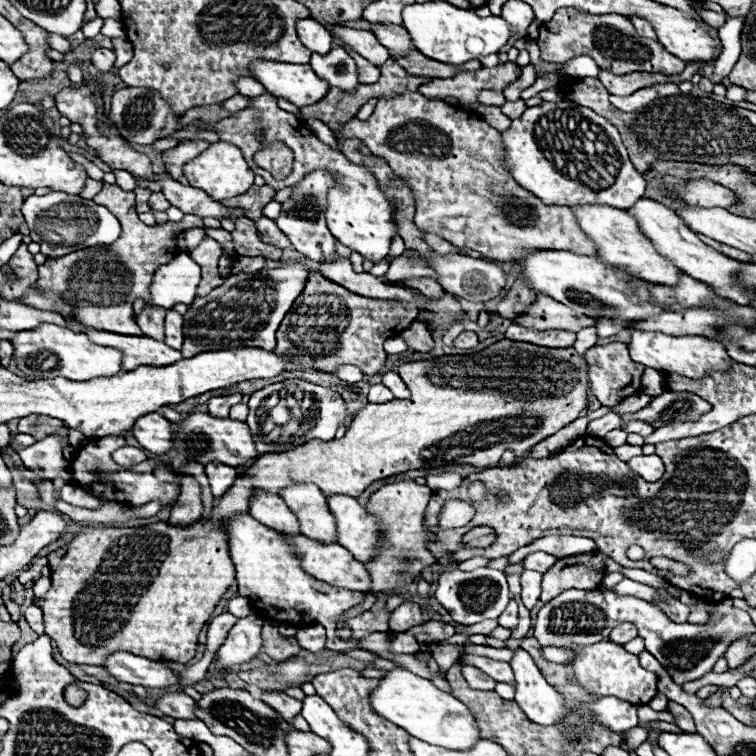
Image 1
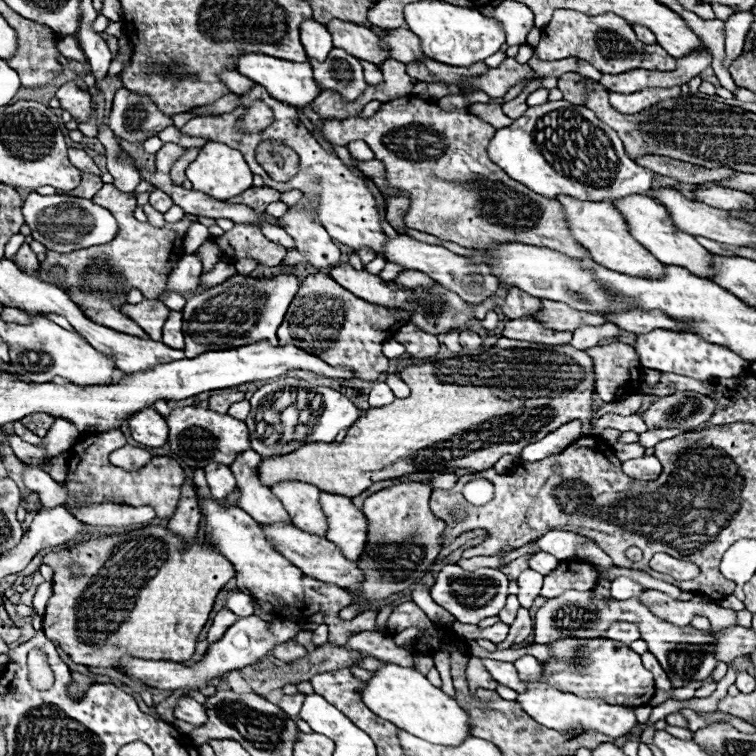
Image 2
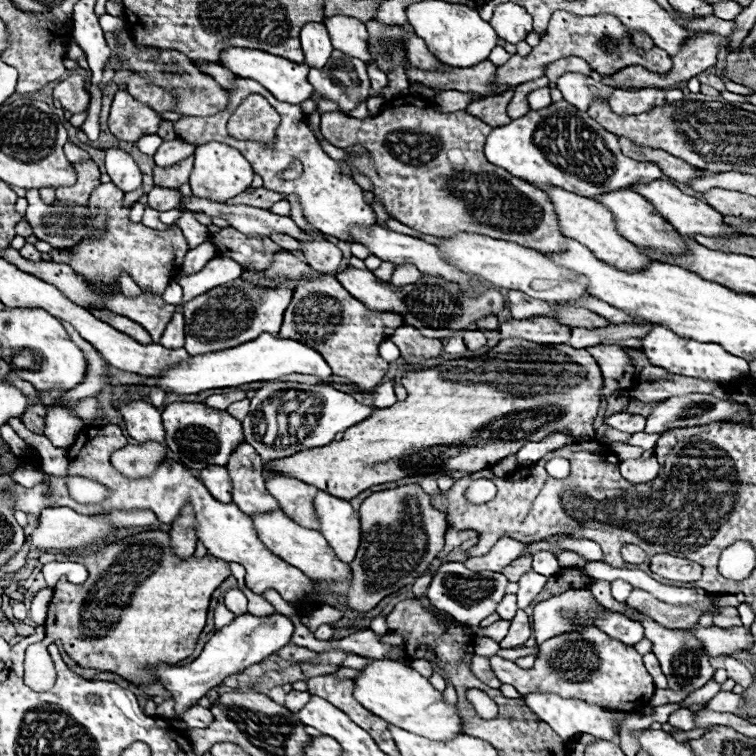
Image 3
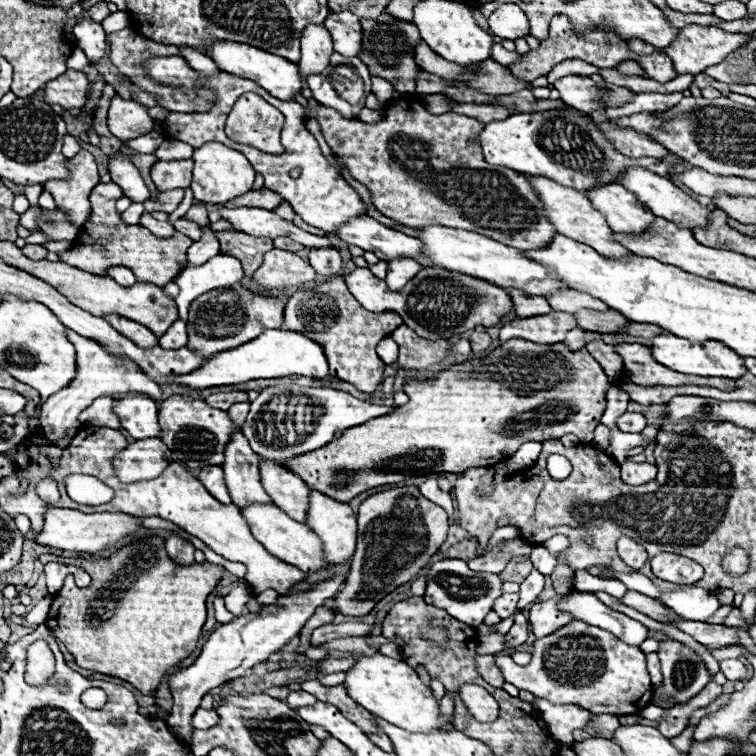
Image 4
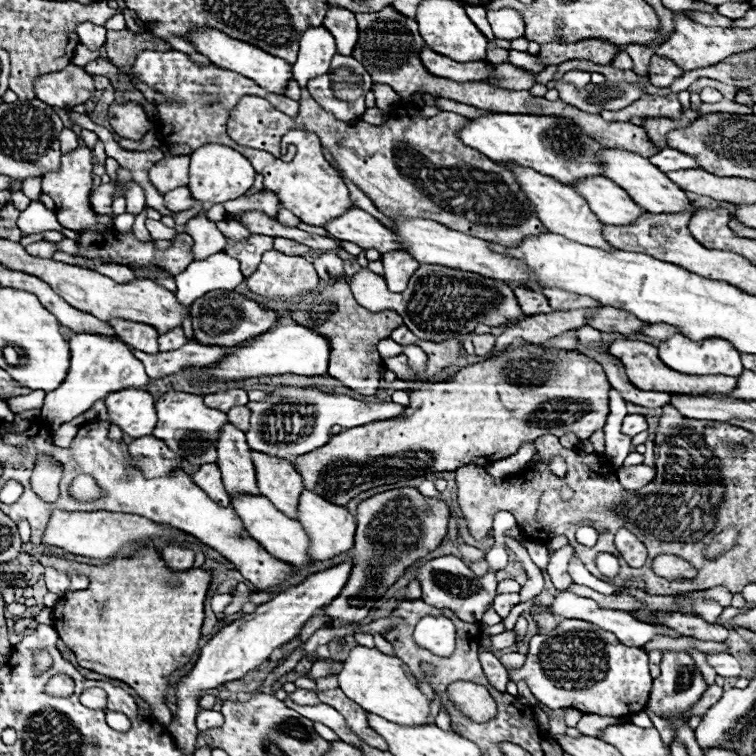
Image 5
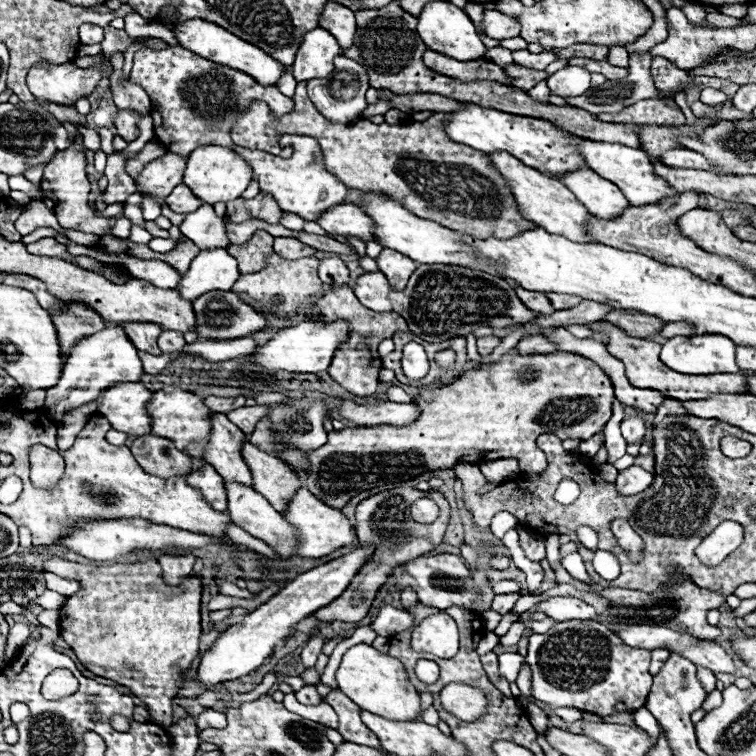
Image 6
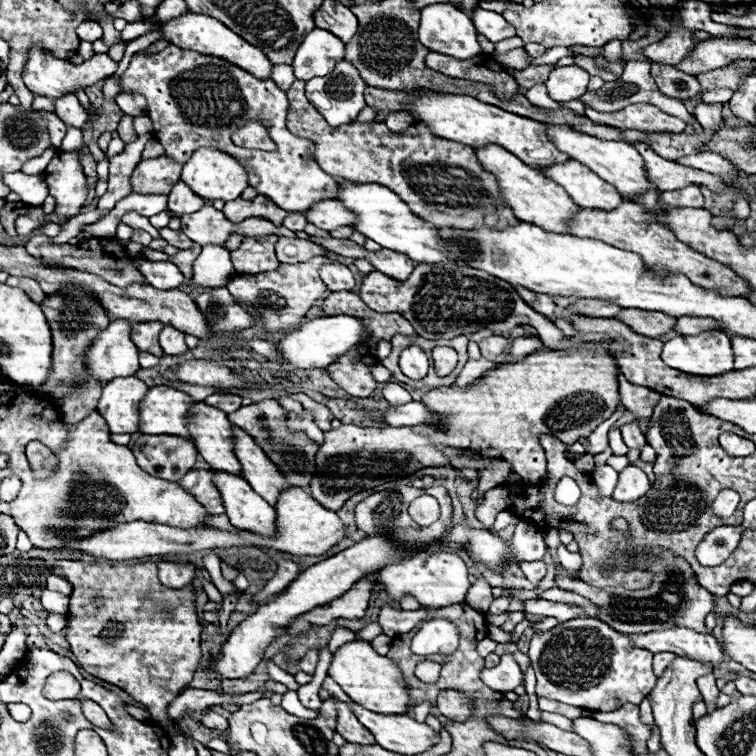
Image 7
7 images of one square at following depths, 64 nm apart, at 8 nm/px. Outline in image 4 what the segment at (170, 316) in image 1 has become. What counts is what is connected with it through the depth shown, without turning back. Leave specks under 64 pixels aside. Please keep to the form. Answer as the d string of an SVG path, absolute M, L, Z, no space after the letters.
M178 318L158 342L160 342L160 348L168 348L168 350L176 350L176 348L186 346L186 324L184 324L184 320Z

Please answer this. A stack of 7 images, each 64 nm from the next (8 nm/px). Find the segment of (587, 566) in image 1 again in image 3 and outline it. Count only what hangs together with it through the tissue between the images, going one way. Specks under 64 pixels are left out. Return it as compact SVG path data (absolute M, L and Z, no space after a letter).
M560 568L556 576L550 576L546 582L546 590L550 596L558 596L572 588L586 588L590 584L590 576L584 572L584 568Z

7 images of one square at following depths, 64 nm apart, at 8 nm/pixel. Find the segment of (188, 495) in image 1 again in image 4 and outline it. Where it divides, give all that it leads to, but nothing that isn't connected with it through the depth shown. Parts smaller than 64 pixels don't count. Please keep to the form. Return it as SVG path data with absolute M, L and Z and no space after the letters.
M172 532L166 538L166 552L168 556L178 564L192 564L194 562L194 546L190 540L186 540L180 532Z

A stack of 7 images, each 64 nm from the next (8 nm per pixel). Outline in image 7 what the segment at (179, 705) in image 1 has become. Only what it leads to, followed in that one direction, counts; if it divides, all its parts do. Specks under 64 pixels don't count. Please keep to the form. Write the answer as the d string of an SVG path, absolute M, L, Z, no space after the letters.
M208 710L208 712L202 714L200 724L206 726L206 728L212 728L212 730L226 730L228 728L228 720L224 716L212 712L212 710Z

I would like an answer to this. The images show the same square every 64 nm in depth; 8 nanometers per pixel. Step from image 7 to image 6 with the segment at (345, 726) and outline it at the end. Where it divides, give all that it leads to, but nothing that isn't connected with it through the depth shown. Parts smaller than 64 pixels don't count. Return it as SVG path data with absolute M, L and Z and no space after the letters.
M332 690L322 700L326 704L330 704L336 710L336 714L340 716L338 732L344 736L344 740L352 740L352 742L358 742L360 745L381 748L378 736L366 728L366 724L360 718L360 708L356 704L352 704L352 700L348 700L348 696L344 696L340 690Z

